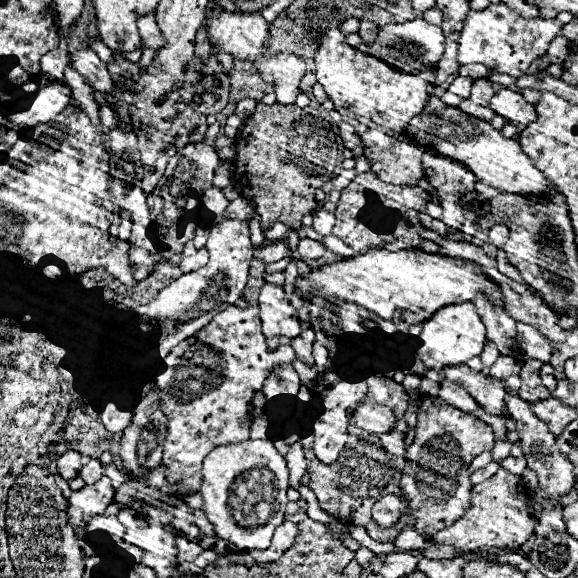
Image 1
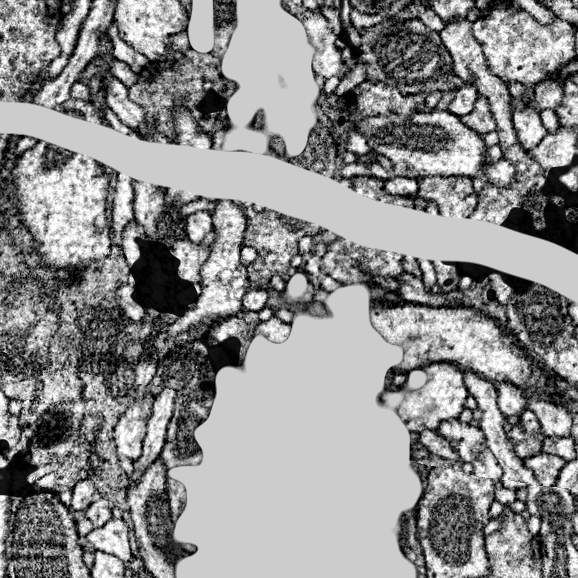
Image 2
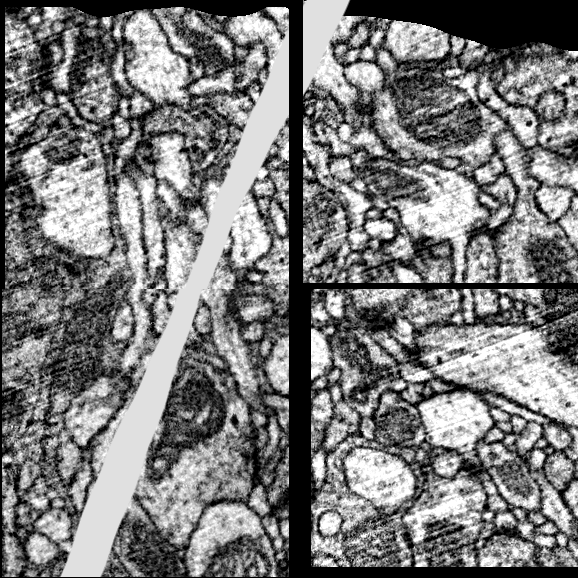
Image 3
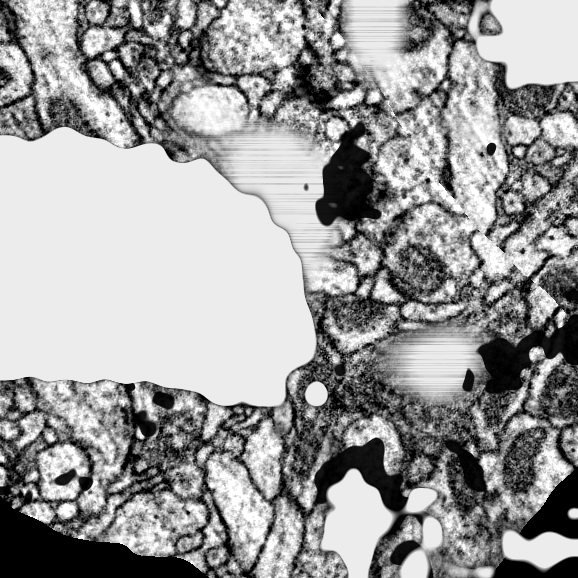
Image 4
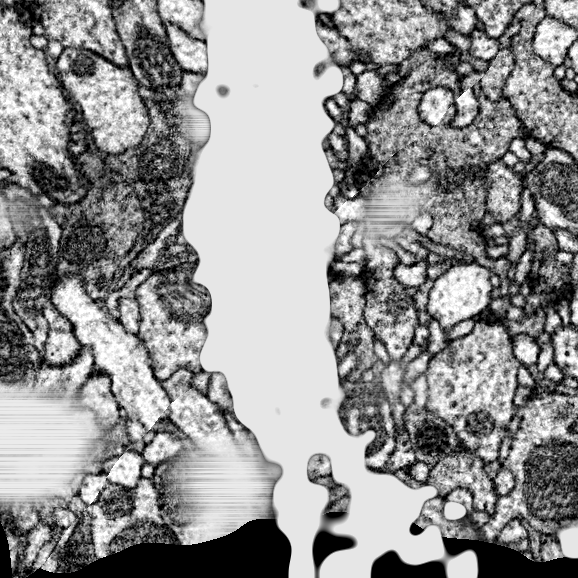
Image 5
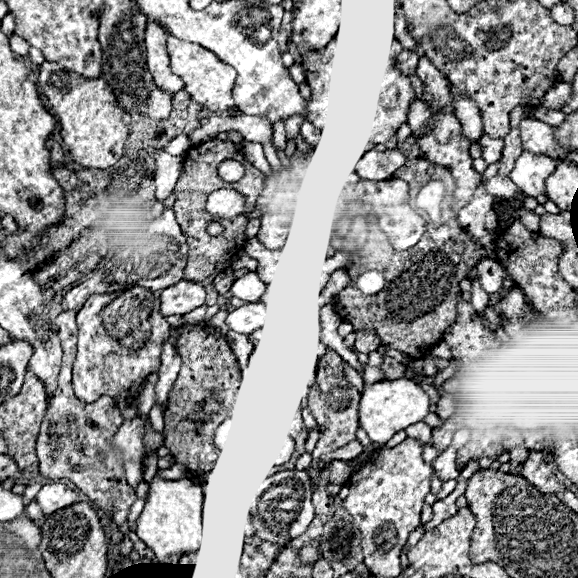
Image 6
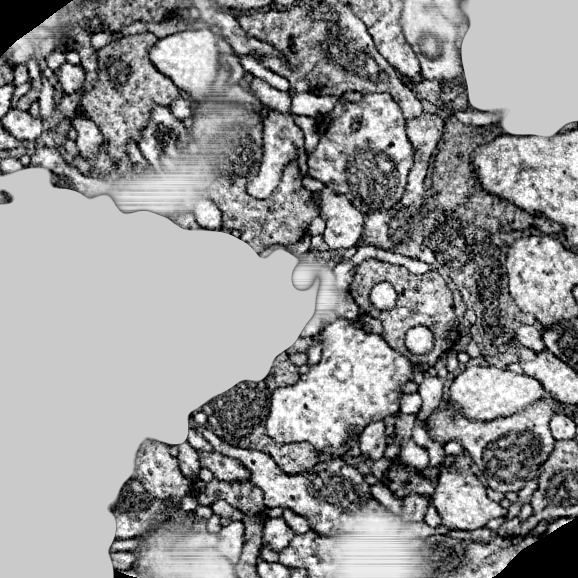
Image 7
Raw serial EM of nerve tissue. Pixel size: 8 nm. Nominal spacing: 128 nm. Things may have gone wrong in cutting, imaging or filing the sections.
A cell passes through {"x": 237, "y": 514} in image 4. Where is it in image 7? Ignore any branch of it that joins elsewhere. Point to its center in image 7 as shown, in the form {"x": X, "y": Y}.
{"x": 484, "y": 393}

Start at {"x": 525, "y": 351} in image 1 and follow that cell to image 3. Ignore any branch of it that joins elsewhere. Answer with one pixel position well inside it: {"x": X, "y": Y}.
{"x": 535, "y": 432}

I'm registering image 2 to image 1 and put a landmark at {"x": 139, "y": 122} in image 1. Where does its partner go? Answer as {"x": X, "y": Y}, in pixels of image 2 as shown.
{"x": 141, "y": 120}

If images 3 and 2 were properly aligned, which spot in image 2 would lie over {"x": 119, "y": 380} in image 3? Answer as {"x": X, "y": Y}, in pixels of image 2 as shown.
{"x": 139, "y": 374}

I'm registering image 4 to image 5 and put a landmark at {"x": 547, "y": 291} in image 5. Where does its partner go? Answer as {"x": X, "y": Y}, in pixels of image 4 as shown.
{"x": 148, "y": 55}

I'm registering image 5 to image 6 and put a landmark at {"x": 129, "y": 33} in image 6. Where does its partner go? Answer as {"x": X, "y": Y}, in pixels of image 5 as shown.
{"x": 143, "y": 6}

